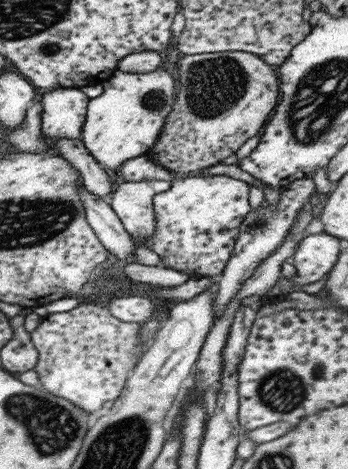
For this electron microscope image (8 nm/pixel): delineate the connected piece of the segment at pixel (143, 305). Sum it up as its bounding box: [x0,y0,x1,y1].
[106,296,155,323]

